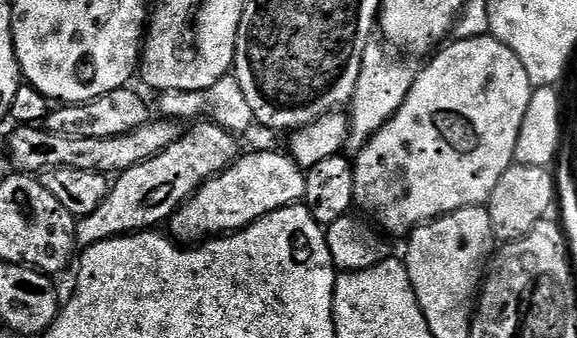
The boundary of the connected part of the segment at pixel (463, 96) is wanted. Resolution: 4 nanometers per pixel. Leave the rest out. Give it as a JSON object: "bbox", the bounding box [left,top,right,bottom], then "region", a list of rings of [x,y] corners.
{"bbox":[354,34,532,238],"region":[[[487,34],[467,40],[455,39],[453,43],[447,43],[445,47],[435,51],[429,57],[430,65],[423,72],[421,69],[415,75],[414,84],[408,90],[408,98],[404,98],[400,110],[396,110],[396,114],[391,120],[388,120],[379,132],[362,147],[354,160],[355,205],[359,209],[367,208],[375,216],[373,219],[376,221],[377,227],[391,237],[393,237],[392,235],[402,236],[402,238],[409,237],[415,228],[427,224],[429,220],[434,220],[438,216],[447,216],[450,212],[461,208],[477,208],[485,205],[489,201],[492,190],[496,190],[496,182],[500,182],[500,178],[504,178],[504,170],[508,170],[511,164],[515,163],[514,151],[516,150],[517,136],[520,134],[521,123],[524,121],[525,111],[528,110],[532,93],[528,70],[524,70],[520,58],[516,58],[514,51],[508,46],[504,46],[504,42],[500,42],[495,36]]]}

